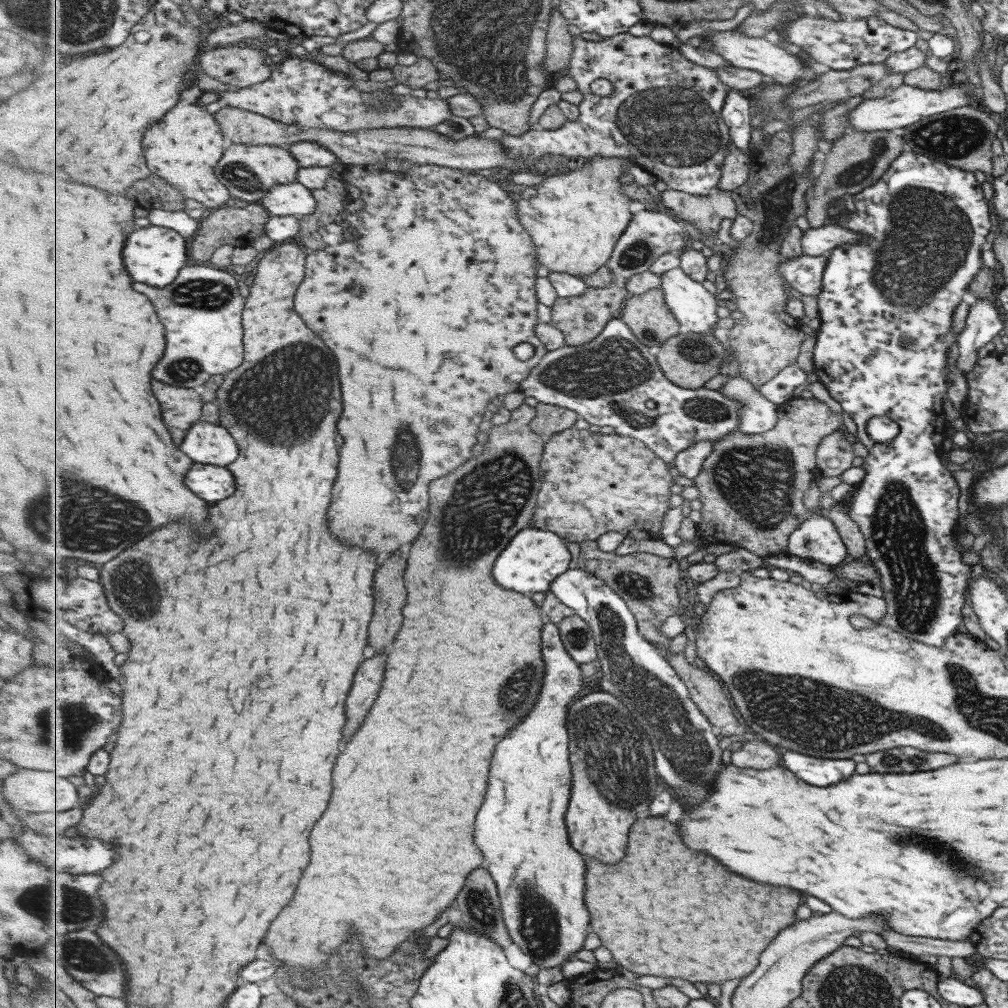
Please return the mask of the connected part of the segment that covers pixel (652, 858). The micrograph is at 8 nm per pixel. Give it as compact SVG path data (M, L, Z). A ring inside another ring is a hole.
M649 816L637 820L633 826L629 856L625 856L621 864L607 866L595 858L585 856L591 866L587 876L585 902L593 912L593 932L601 936L603 947L611 952L617 964L638 975L683 978L693 984L715 982L720 985L733 978L741 980L759 967L763 951L777 939L781 930L785 931L799 921L797 908L802 905L801 894L793 888L761 884L735 874L717 858L691 850L679 836L679 826L669 822L665 816ZM635 850L641 854L641 860L631 858L631 852Z

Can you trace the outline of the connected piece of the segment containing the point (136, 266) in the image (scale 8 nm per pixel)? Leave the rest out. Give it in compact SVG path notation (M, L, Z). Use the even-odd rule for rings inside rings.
M148 226L133 232L129 236L129 244L125 246L125 264L129 264L129 272L133 272L133 280L145 282L157 288L171 284L179 272L192 262L189 255L189 244L186 238L176 230L164 226Z

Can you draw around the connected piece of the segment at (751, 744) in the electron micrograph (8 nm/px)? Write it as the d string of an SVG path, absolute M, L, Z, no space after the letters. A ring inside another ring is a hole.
M761 738L743 743L730 756L730 762L739 768L755 768L755 770L771 770L781 764L781 756L777 752L779 746L765 744Z

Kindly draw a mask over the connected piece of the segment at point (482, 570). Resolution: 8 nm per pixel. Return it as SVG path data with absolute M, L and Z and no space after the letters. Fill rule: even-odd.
M523 403L511 413L508 423L492 426L488 430L489 443L481 447L473 459L467 460L463 466L459 466L457 470L453 471L453 474L437 478L433 482L431 516L423 528L421 536L417 538L417 544L413 546L413 552L409 558L409 570L405 574L405 582L409 584L409 604L405 606L405 626L401 630L401 636L397 636L395 648L391 648L391 654L389 654L389 672L385 676L385 688L383 688L381 696L377 698L373 712L369 712L365 724L357 730L353 740L347 744L345 752L341 754L341 760L337 760L337 772L333 778L335 780L333 804L329 806L329 812L325 812L325 820L321 820L321 824L317 824L317 828L313 830L313 864L309 866L309 874L307 874L309 878L305 876L305 880L301 880L301 888L297 890L297 896L289 904L287 914L283 912L277 918L277 924L273 924L273 928L269 930L269 936L265 938L265 944L271 948L271 954L277 961L288 966L288 974L291 976L292 983L301 989L315 990L313 988L313 972L329 966L331 956L335 952L339 952L339 948L349 940L351 930L355 930L359 934L361 946L367 956L377 958L377 960L393 958L399 947L413 939L415 934L419 934L427 926L431 926L431 923L435 922L445 908L455 904L459 892L464 891L467 876L475 868L479 868L483 862L483 852L475 844L475 818L485 802L485 794L489 788L491 762L493 762L497 744L535 706L537 696L543 686L543 676L547 670L542 652L544 625L541 612L539 612L540 606L533 602L531 595L521 594L515 590L505 590L505 588L497 586L493 580L493 574L491 574L493 564L499 558L499 554L511 544L511 540L523 528L533 524L531 520L534 519L534 510L538 503L543 480L541 463L544 459L548 439L544 434L537 434L532 429L532 421L537 417L537 414L536 407Z

